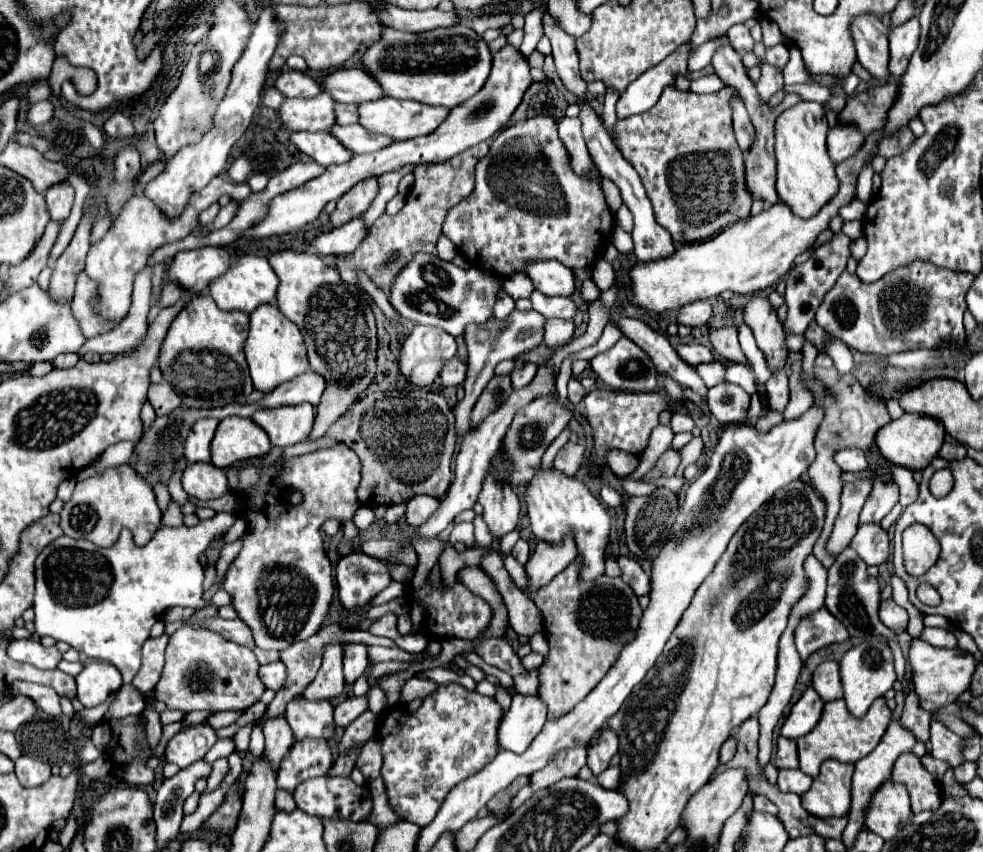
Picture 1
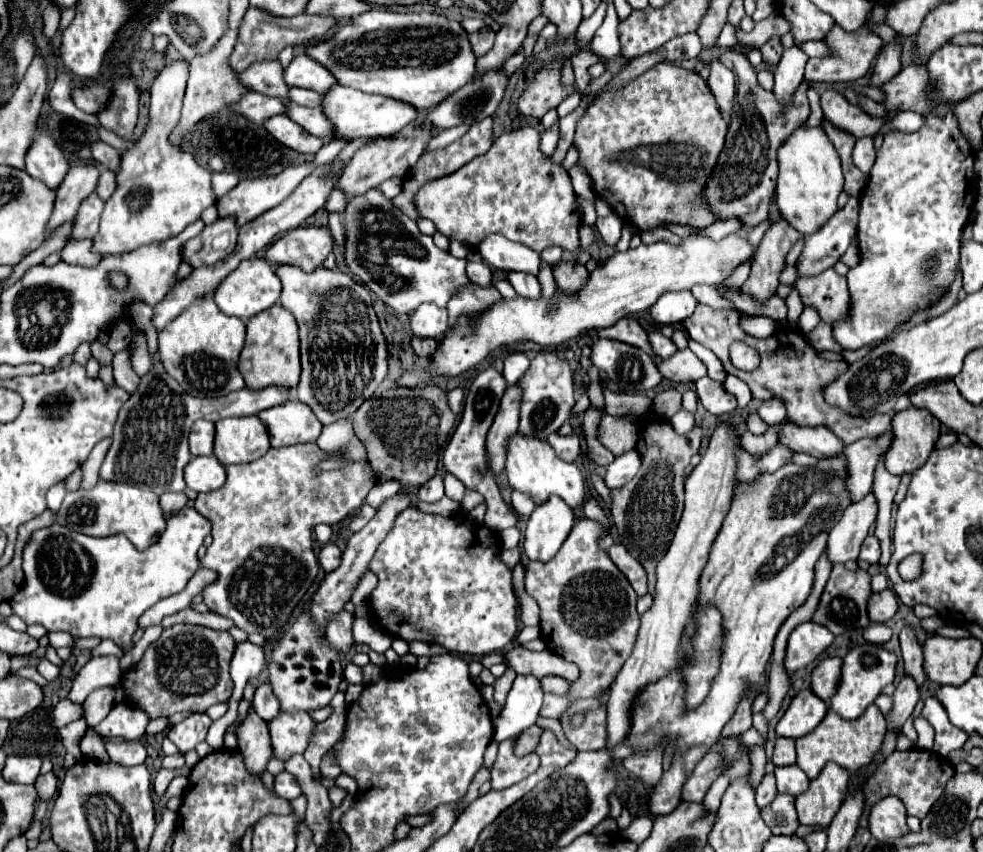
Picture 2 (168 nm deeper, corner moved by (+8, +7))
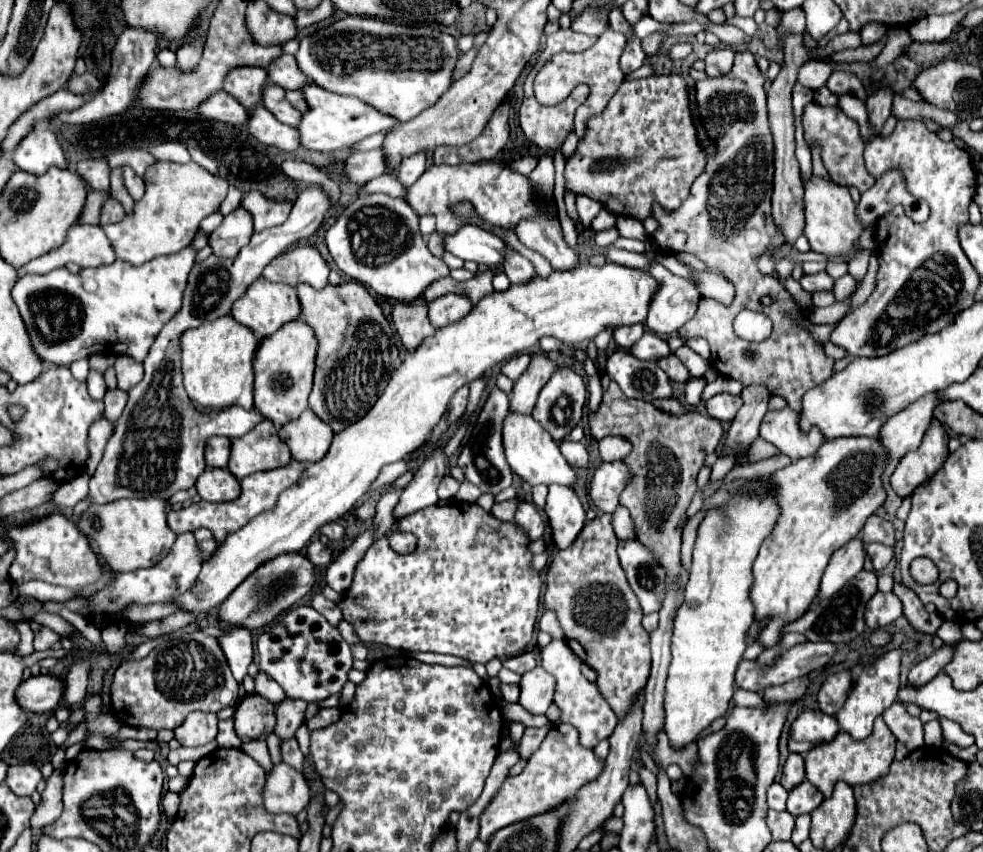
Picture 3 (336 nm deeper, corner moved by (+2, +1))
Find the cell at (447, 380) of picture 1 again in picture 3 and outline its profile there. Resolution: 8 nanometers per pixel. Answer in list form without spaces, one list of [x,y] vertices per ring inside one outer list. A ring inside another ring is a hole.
[[[393,303],[393,323],[409,351],[413,351],[423,337],[435,333],[435,327],[429,321],[427,303]]]

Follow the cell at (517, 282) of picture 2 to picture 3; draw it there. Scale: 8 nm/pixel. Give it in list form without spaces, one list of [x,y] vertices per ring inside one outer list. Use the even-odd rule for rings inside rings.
[[[509,249],[503,261],[503,271],[505,275],[511,279],[511,283],[521,283],[521,281],[529,281],[529,277],[535,275],[533,265],[529,263],[527,257],[523,257],[521,253],[517,253],[515,249]]]

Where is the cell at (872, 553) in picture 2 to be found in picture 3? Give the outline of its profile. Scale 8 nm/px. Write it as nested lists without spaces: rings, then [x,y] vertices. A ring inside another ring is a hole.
[[[871,543],[867,545],[867,553],[873,561],[873,569],[879,573],[891,559],[893,559],[893,549],[887,547],[887,545],[881,545],[881,543]]]

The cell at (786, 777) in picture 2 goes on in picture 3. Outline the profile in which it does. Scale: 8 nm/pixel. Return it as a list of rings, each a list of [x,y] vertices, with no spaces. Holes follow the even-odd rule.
[[[803,781],[797,789],[789,791],[787,799],[787,811],[791,815],[801,815],[801,813],[811,813],[817,809],[823,801],[823,793],[819,793],[809,781]]]

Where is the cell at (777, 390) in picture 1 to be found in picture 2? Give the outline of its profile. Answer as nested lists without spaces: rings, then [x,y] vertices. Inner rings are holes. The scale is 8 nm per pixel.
[[[779,399],[765,401],[765,403],[759,407],[759,415],[761,415],[761,419],[767,421],[769,425],[783,421],[783,419],[785,419],[785,407],[783,407],[783,401],[779,401]]]

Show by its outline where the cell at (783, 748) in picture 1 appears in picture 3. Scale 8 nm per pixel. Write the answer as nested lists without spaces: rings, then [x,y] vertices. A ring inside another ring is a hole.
[[[791,753],[783,765],[783,773],[781,773],[781,785],[791,791],[793,787],[797,787],[801,781],[805,781],[805,763],[803,763],[803,755],[795,755]]]

